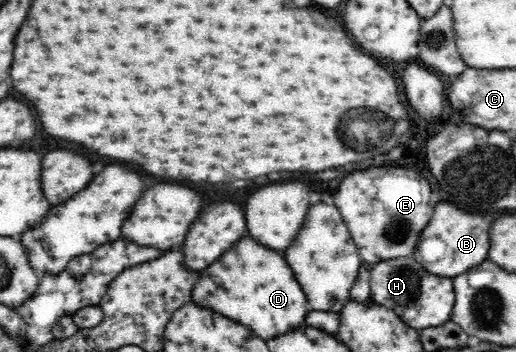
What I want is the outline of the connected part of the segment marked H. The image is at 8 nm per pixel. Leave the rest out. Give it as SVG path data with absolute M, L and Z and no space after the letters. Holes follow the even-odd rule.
M413 256L375 263L369 270L369 284L370 301L394 310L397 317L413 329L439 327L450 322L456 300L452 278L429 273ZM413 310L415 318L407 318Z

